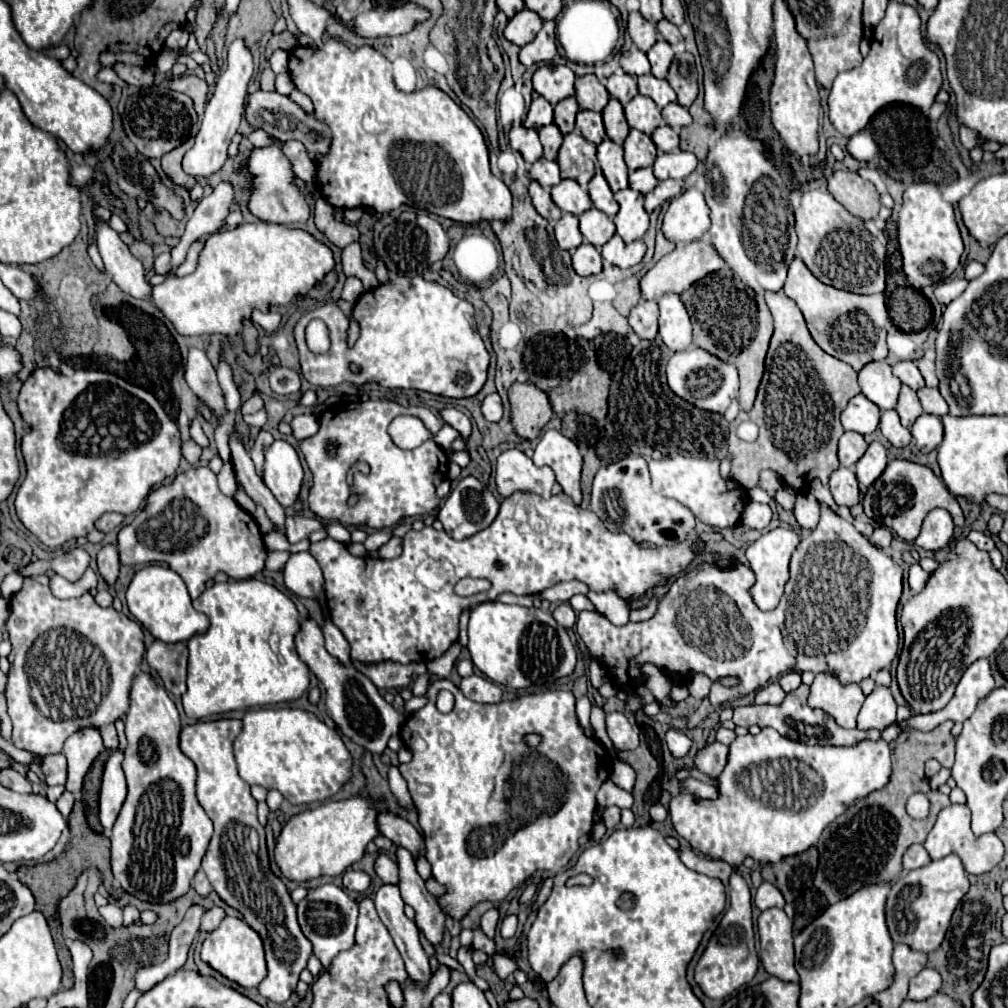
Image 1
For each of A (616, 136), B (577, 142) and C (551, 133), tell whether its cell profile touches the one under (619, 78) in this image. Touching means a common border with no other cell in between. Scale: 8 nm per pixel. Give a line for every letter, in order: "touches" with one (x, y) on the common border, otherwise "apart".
A: touches (618, 100)
B: apart
C: apart

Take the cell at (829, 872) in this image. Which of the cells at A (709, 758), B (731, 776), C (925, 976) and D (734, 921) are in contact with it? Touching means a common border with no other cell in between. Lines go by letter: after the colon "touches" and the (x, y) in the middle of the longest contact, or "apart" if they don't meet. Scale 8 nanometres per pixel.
A: apart
B: touches (862, 797)
C: apart
D: apart

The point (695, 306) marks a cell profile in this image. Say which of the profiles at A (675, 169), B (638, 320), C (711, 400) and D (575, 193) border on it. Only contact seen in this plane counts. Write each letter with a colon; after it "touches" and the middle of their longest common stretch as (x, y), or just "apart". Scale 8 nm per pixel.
A: apart
B: apart
C: touches (723, 360)
D: apart

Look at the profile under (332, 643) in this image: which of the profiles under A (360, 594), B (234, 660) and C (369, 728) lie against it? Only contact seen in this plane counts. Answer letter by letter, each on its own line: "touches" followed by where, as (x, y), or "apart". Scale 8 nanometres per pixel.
A: touches (343, 637)
B: apart
C: touches (329, 652)

